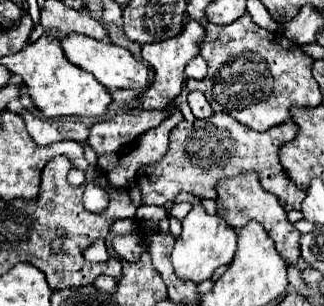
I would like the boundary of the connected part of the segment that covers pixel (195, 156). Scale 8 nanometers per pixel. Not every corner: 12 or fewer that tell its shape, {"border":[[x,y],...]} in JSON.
{"border":[[230,113],[178,123],[136,175],[144,205],[256,171],[286,211],[306,193],[278,161],[294,123],[258,133]]}

